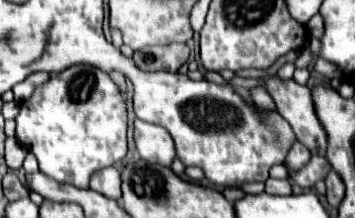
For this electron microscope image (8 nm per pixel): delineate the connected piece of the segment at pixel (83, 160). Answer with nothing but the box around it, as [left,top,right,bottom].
[16,64,126,188]

